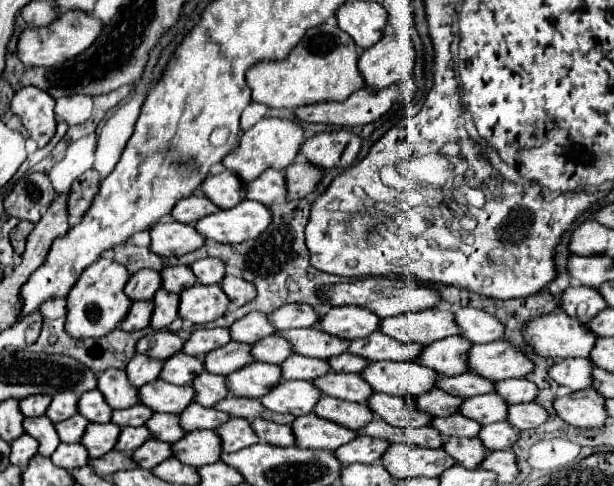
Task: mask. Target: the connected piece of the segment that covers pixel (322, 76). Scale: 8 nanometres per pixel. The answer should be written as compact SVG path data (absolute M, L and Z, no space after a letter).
M321 24L303 36L287 60L255 64L247 72L247 84L253 90L253 100L271 108L297 108L329 100L347 100L355 90L365 86L357 60L359 50L353 38L339 26Z

